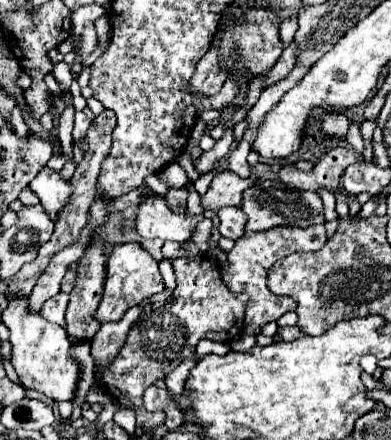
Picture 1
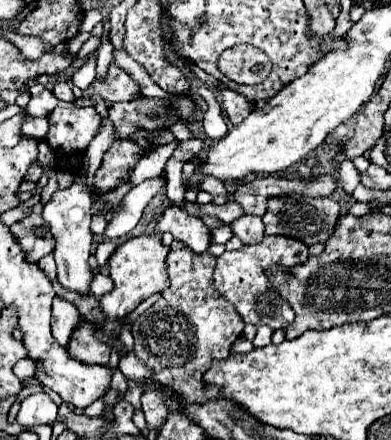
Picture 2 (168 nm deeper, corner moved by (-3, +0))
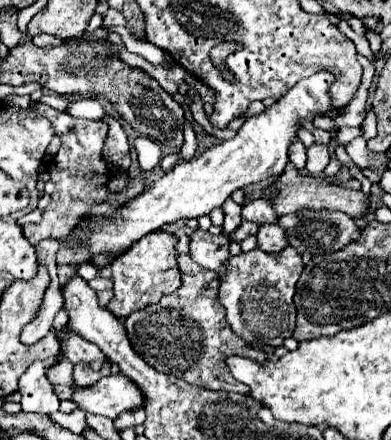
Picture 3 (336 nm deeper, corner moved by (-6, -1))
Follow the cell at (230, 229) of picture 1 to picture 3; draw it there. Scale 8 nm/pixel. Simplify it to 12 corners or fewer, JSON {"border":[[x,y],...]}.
{"border":[[261,225],[259,249],[281,253],[289,245],[283,227]]}

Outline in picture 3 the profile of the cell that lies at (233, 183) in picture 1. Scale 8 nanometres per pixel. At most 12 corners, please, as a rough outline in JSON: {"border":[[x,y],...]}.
{"border":[[293,163],[273,181],[279,215],[343,211],[361,219],[369,195],[329,179],[305,177]]}

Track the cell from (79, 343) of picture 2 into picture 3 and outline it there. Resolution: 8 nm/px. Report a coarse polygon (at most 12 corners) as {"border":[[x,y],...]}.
{"border":[[75,365],[73,379],[77,387],[91,387],[105,375],[109,365],[93,371],[85,365]]}

